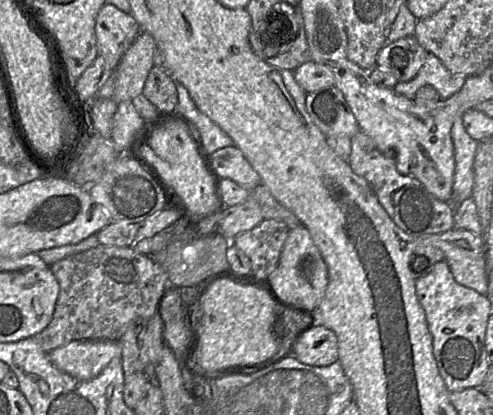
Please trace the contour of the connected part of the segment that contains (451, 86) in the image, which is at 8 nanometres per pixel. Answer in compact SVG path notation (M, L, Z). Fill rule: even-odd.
M428 53L418 74L410 81L399 82L393 90L399 95L414 99L418 89L432 86L437 90L441 99L445 100L462 88L466 78L451 73L436 56Z

